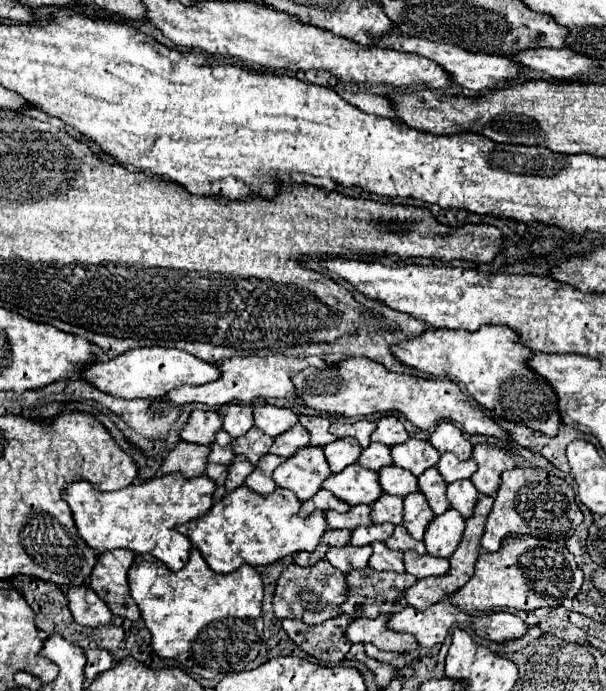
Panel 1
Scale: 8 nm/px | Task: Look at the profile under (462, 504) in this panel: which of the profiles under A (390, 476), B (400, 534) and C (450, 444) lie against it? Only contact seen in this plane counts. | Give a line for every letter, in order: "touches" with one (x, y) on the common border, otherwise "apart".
A: apart
B: apart
C: apart

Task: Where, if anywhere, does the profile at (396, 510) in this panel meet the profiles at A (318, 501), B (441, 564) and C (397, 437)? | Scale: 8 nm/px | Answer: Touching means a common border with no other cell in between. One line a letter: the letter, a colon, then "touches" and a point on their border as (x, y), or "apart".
A: apart
B: apart
C: apart

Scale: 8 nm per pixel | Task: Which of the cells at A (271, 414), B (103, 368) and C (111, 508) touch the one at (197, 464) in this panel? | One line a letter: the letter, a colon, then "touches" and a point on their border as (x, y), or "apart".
A: apart
B: apart
C: touches (182, 474)

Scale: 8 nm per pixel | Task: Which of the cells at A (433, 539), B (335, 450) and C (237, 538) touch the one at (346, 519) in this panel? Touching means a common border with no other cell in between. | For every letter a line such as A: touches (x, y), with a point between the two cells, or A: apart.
A: apart
B: apart
C: touches (325, 519)

